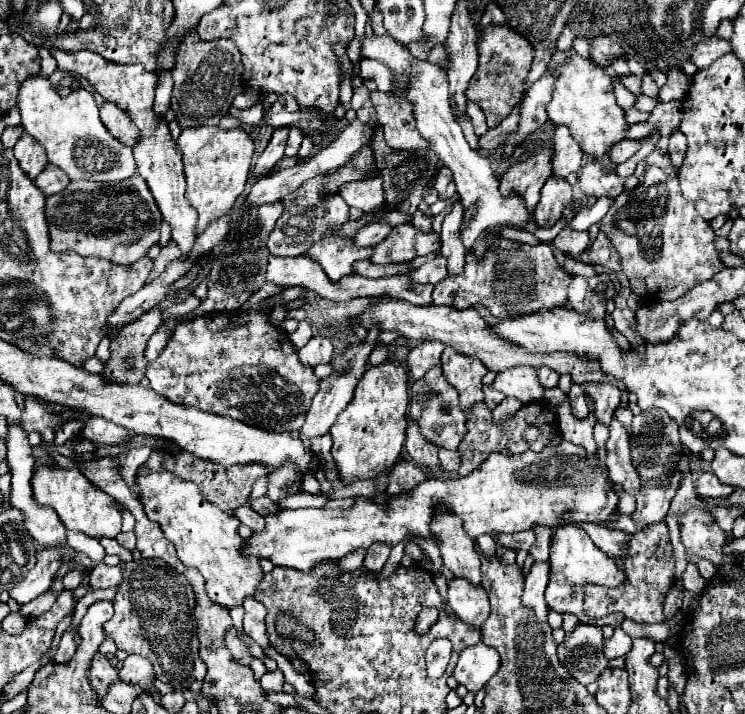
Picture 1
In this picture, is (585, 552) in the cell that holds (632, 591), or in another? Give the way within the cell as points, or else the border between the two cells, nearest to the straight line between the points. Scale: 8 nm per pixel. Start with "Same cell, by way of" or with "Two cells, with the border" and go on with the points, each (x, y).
Two cells, with the border (623, 567), (627, 577), (626, 584), (616, 588), (609, 588), (598, 584), (585, 584), (583, 586), (583, 602)

